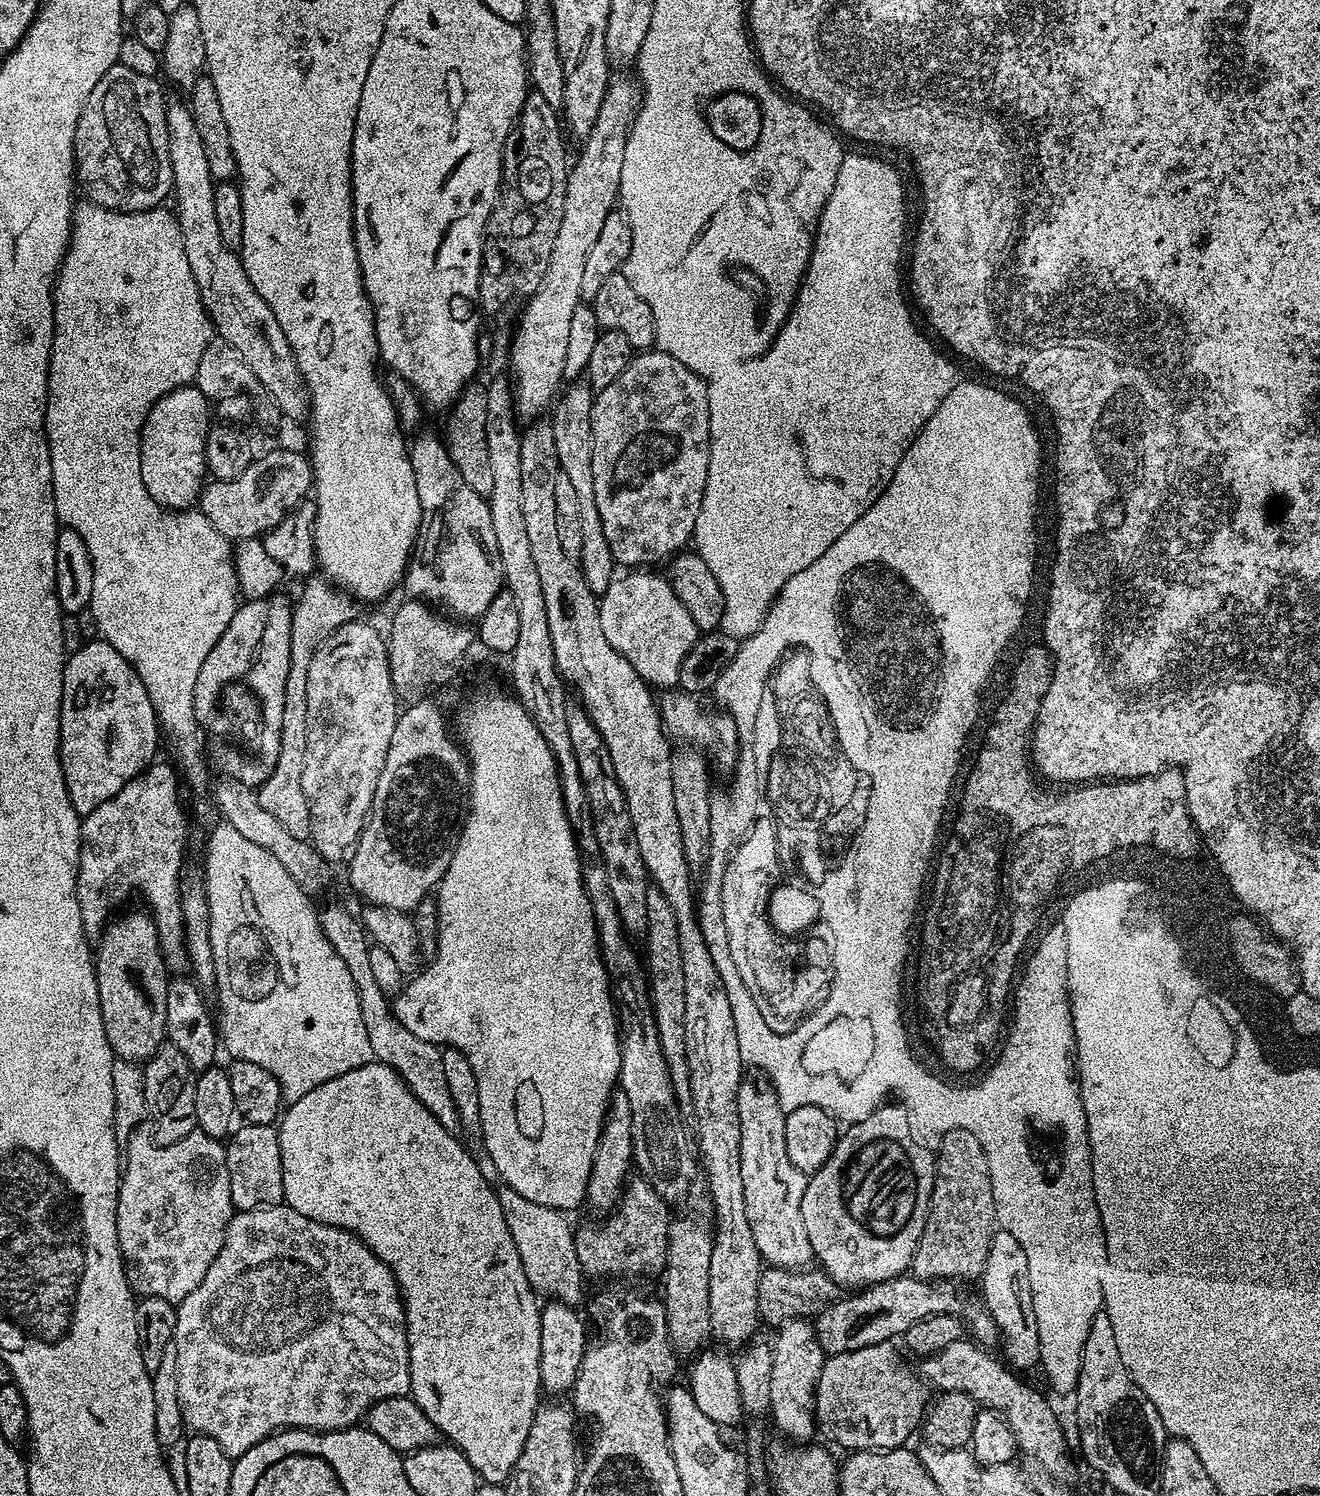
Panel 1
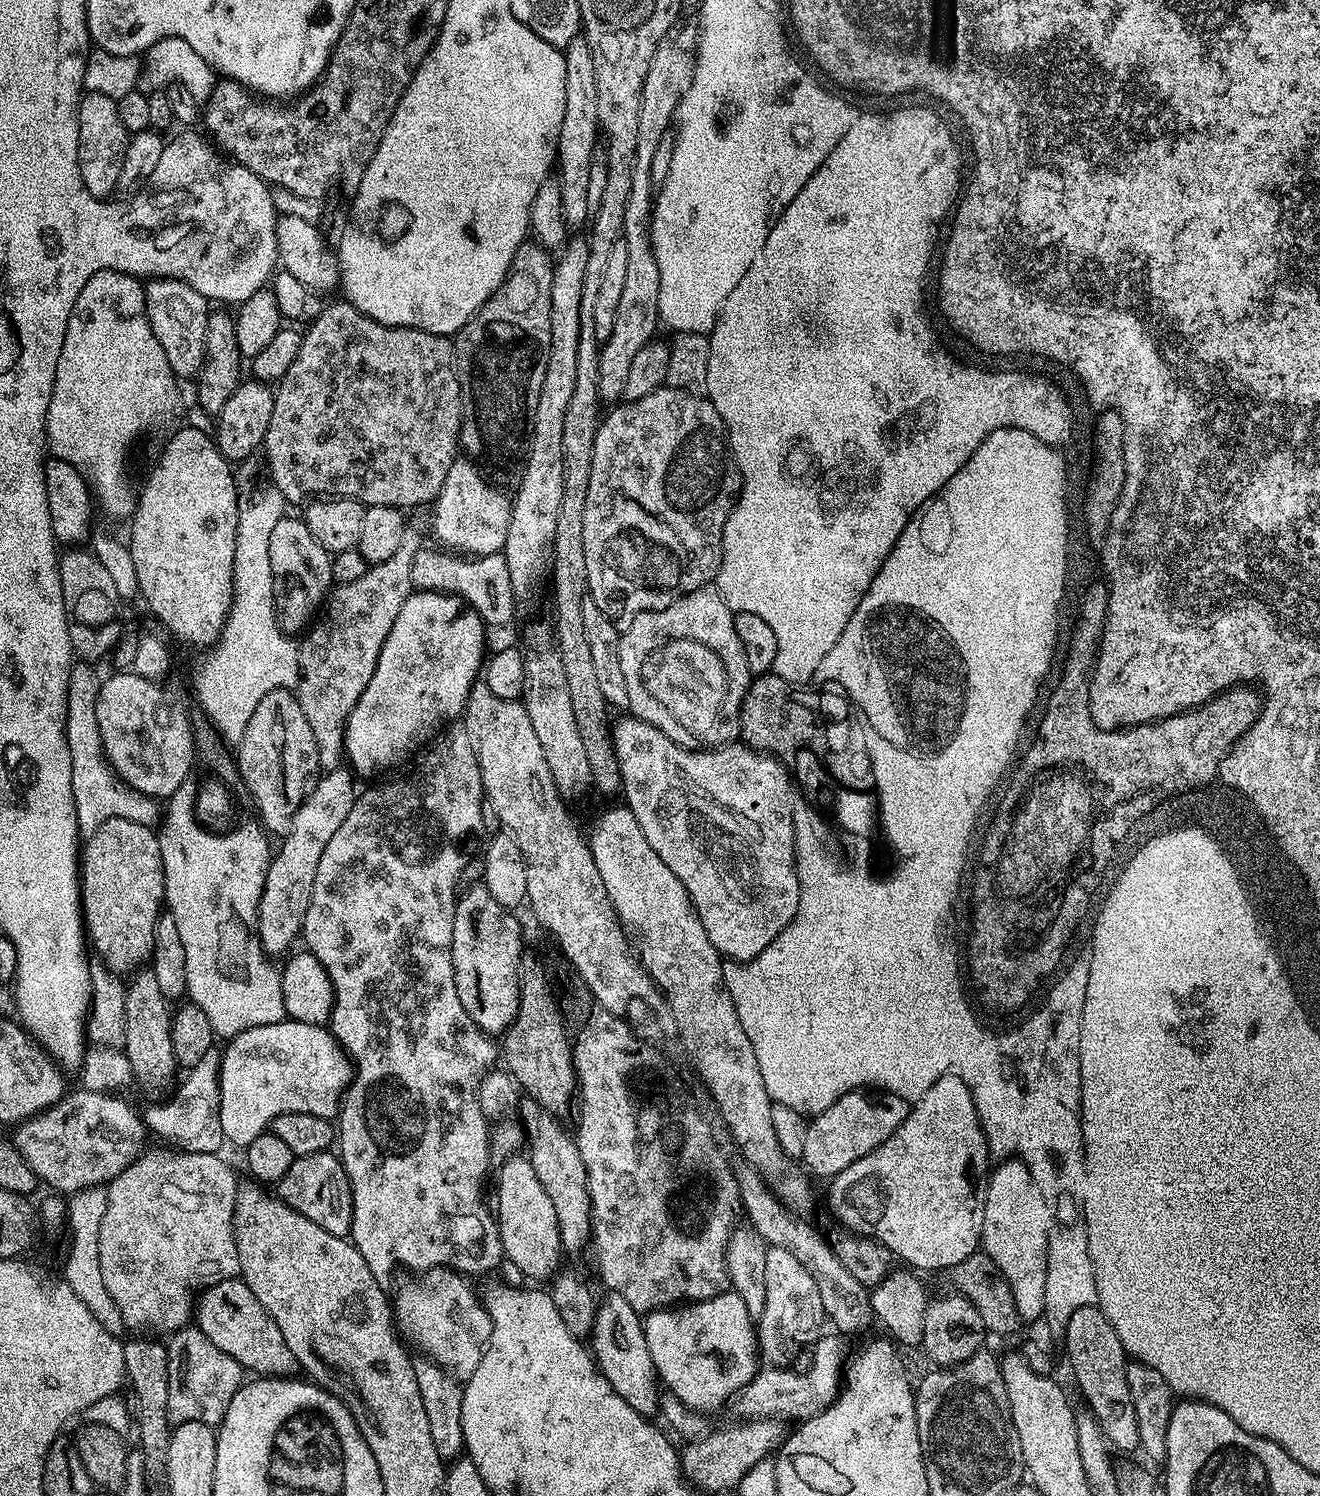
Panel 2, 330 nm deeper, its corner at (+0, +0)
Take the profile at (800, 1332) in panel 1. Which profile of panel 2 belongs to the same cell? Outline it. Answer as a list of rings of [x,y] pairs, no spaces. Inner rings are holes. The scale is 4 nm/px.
[[[769,1247],[766,1251],[766,1306],[762,1306],[756,1328],[763,1363],[773,1368],[790,1365],[800,1351],[820,1339],[823,1324],[825,1326],[826,1317],[821,1295],[809,1271],[789,1250]]]

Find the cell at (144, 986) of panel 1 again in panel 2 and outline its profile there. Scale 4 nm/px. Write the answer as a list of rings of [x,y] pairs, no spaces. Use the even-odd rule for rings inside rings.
[[[110,818],[82,848],[80,873],[82,915],[87,939],[96,947],[105,968],[117,974],[131,974],[143,969],[151,961],[154,950],[154,926],[158,922],[164,899],[164,871],[160,853],[160,837],[147,824],[126,822],[126,818]]]

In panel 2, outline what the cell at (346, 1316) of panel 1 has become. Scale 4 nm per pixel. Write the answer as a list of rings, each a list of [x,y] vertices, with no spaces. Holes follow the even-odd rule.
[[[431,1268],[408,1279],[412,1280],[406,1281],[396,1296],[394,1292],[394,1323],[399,1335],[457,1380],[468,1381],[474,1370],[478,1370],[489,1334],[490,1321],[478,1307],[477,1297],[475,1300],[472,1296],[460,1296],[461,1277],[448,1268]]]

